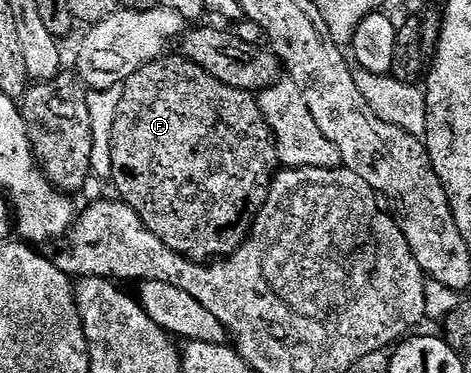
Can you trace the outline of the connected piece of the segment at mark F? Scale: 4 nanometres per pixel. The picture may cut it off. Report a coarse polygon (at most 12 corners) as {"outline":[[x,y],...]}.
{"outline":[[165,55],[124,82],[119,200],[237,253],[281,168],[259,100]]}

